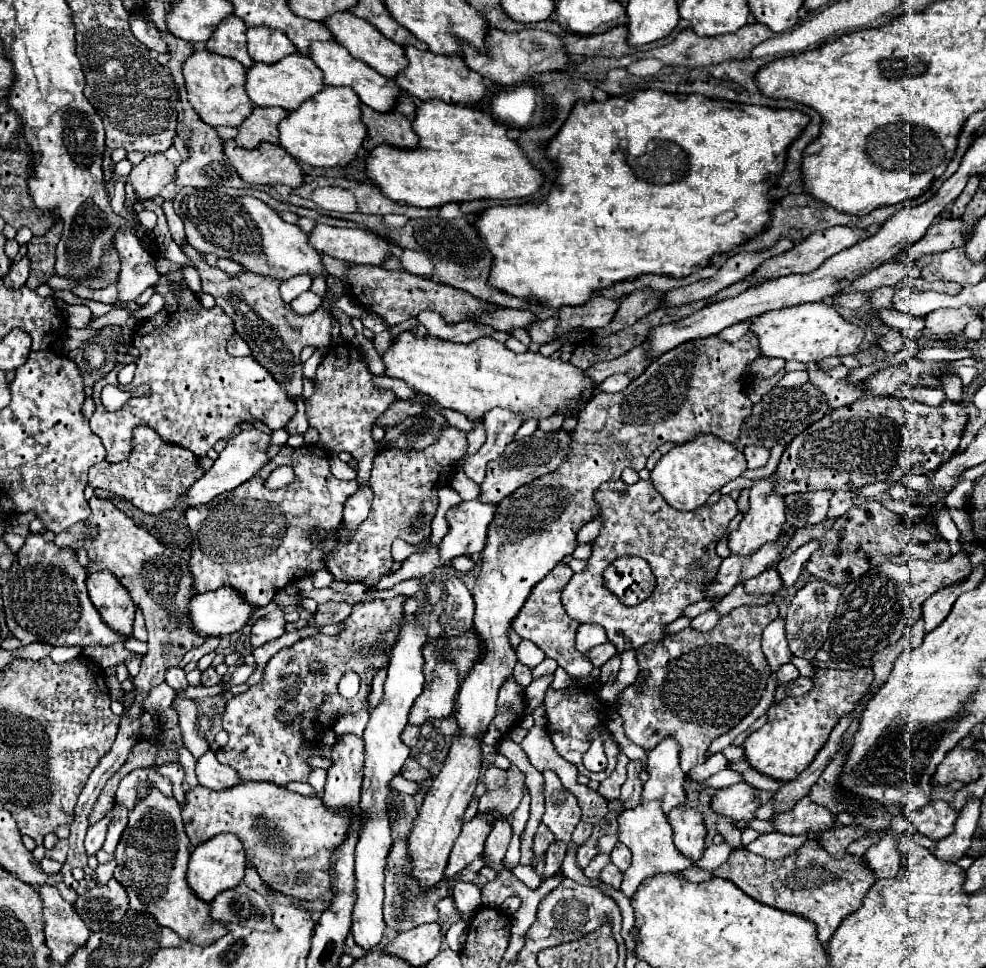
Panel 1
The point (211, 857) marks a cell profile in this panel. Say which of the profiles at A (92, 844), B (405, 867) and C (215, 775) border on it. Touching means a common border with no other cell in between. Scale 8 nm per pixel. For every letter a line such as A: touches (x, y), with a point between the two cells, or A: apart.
A: apart
B: apart
C: apart

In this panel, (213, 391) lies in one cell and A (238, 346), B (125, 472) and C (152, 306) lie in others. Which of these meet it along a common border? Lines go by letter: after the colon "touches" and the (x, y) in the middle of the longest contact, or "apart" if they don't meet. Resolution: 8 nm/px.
A: touches (229, 353)
B: touches (159, 436)
C: touches (162, 306)

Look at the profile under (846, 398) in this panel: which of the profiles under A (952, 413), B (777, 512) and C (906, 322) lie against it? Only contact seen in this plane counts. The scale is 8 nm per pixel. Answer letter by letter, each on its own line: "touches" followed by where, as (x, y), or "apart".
A: touches (848, 404)
B: apart
C: apart

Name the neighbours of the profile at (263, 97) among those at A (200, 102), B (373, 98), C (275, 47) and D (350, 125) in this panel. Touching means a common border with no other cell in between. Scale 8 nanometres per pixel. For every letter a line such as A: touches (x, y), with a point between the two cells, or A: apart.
A: touches (245, 90)
B: touches (317, 68)
C: touches (276, 60)
D: touches (308, 99)

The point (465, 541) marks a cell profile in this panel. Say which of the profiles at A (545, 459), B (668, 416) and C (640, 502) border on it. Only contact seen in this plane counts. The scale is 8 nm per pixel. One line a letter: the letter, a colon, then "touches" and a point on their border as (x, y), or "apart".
A: touches (487, 501)
B: touches (487, 529)
C: apart

